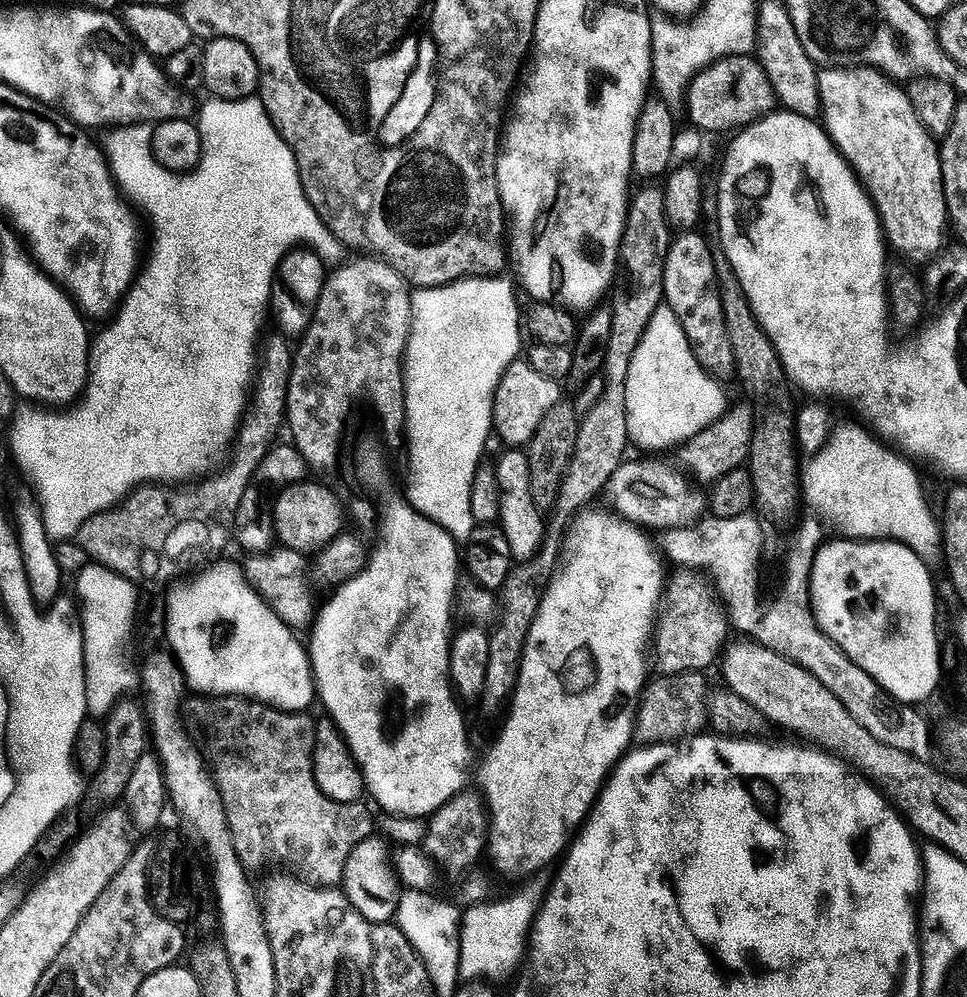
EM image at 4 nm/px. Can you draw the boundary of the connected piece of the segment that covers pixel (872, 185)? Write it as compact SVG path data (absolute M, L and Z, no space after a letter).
M828 66L819 75L823 127L853 172L860 177L868 197L876 205L880 227L884 230L887 243L891 247L893 244L904 256L935 257L944 244L942 232L950 224L937 137L919 120L907 91L892 77L885 76L881 69Z

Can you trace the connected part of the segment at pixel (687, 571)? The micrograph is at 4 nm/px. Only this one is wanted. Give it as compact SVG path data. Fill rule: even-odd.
M682 566L673 576L669 577L667 586L665 587L664 613L659 615L657 621L657 630L654 634L654 652L656 648L656 658L654 666L662 676L676 676L678 674L686 674L688 672L701 673L707 671L714 660L721 655L722 649L725 647L725 640L730 633L730 623L727 611L724 609L723 603L713 588L713 585L704 583L704 575L701 571L692 569L688 566Z

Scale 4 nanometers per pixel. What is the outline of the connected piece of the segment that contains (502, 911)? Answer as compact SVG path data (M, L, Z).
M532 898L480 902L465 909L462 917L459 975L465 981L506 980L517 973L525 959L539 903Z

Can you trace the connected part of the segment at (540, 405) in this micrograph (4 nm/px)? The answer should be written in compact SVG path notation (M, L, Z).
M517 358L506 370L502 382L494 398L492 411L492 427L495 435L501 436L512 450L523 449L538 434L538 426L554 406L562 402L560 396L561 385L550 378L542 378L540 374L527 362L527 359Z

